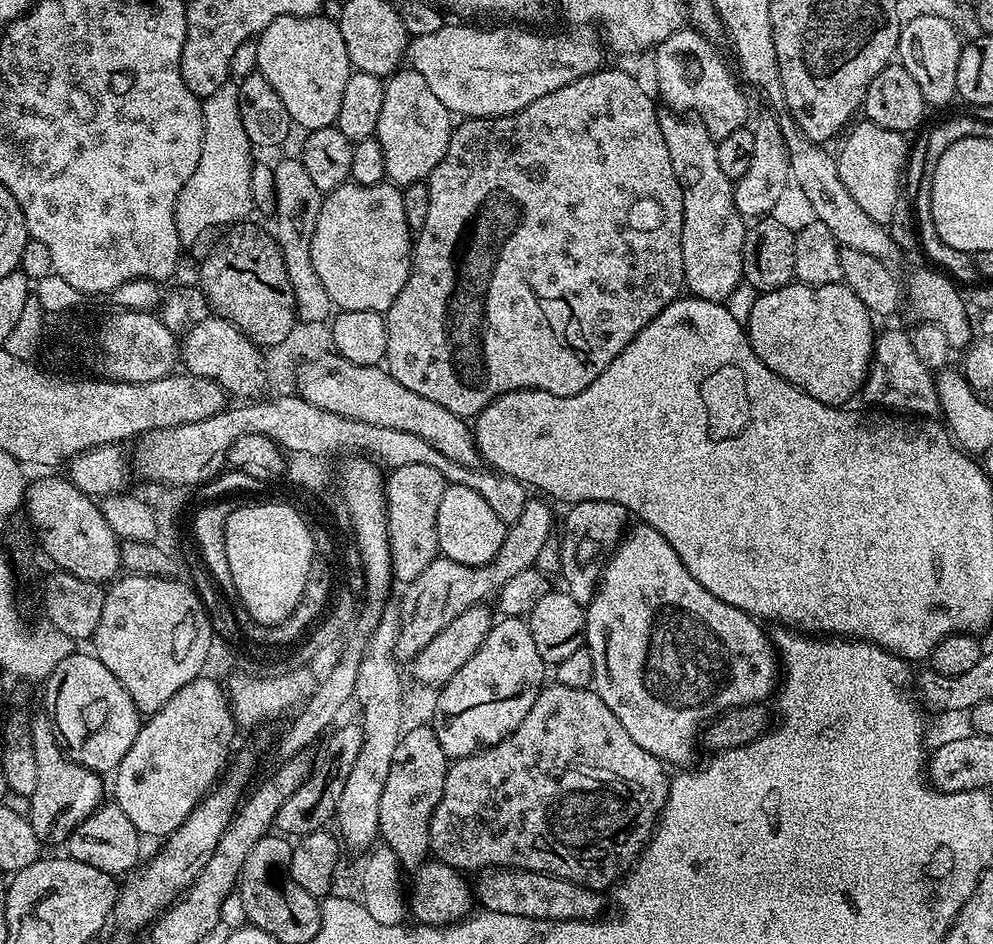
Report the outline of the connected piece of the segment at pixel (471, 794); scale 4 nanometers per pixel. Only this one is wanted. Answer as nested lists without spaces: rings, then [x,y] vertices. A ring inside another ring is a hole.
[[[545,683],[526,718],[505,740],[449,763],[442,798],[430,818],[428,847],[435,859],[457,870],[525,868],[603,893],[640,859],[656,829],[670,783],[664,768],[657,756],[630,738],[592,688]]]

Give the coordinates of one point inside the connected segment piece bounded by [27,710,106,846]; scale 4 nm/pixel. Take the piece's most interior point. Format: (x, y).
(67, 793)

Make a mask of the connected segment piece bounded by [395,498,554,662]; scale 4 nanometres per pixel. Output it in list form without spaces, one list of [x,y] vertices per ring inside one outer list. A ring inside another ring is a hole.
[[[530,498],[526,502],[526,510],[522,518],[518,518],[516,524],[507,525],[502,550],[493,558],[491,564],[482,566],[466,566],[462,562],[454,562],[449,556],[443,554],[437,556],[414,582],[410,582],[403,589],[404,597],[398,601],[400,615],[400,629],[396,644],[395,657],[400,662],[411,662],[462,610],[470,606],[487,601],[487,596],[499,593],[503,584],[510,582],[510,578],[515,578],[522,570],[534,568],[538,554],[542,551],[542,545],[546,538],[554,534],[552,528],[552,508],[553,505],[547,499]]]

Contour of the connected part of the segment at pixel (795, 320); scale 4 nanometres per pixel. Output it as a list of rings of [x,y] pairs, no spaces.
[[[793,282],[778,290],[757,295],[746,323],[746,331],[754,354],[767,368],[774,370],[774,374],[810,394],[810,398],[818,398],[818,402],[844,406],[855,392],[857,395],[863,389],[868,367],[872,365],[872,348],[877,338],[877,333],[872,332],[872,323],[872,313],[847,284],[841,282],[814,286]]]

